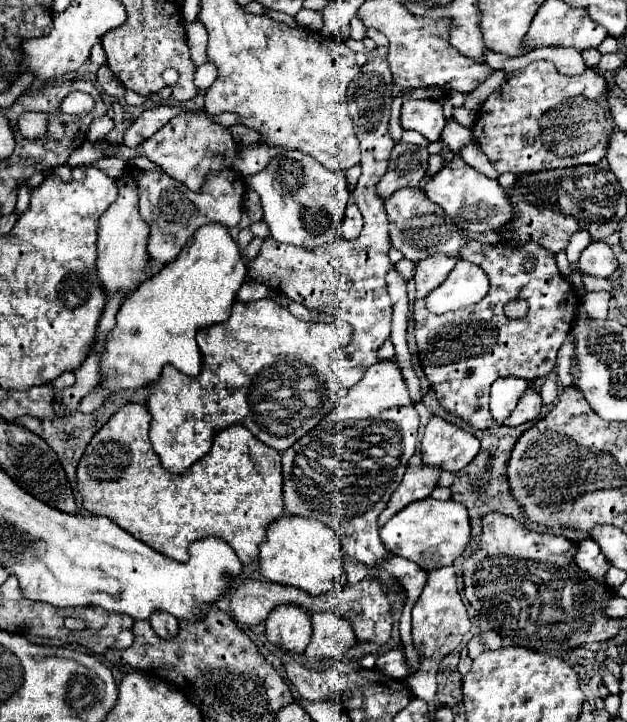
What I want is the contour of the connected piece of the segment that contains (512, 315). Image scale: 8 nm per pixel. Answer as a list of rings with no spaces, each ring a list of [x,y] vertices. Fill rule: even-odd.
[[[509,301],[505,305],[505,315],[509,319],[523,319],[527,315],[527,311],[529,311],[529,305],[525,301]]]

